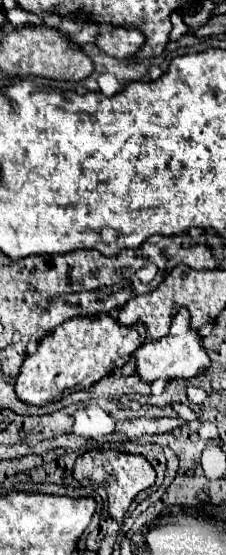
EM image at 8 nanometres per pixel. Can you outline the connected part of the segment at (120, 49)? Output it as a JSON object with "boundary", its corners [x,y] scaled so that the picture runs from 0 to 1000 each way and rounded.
{"boundary":[[[513,49],[496,56],[451,52],[451,59],[425,70],[425,81],[487,103],[575,106],[637,81],[637,59],[619,59],[611,52],[558,52],[558,49]]]}

